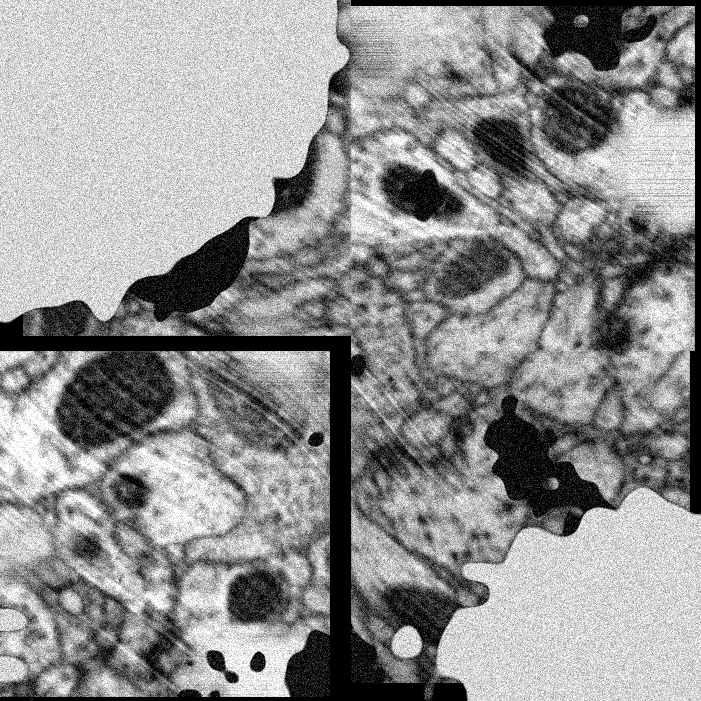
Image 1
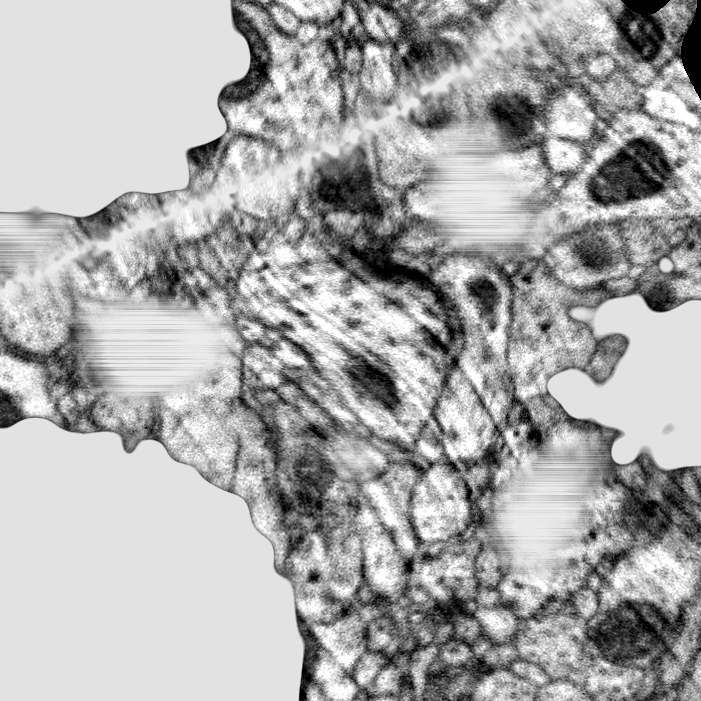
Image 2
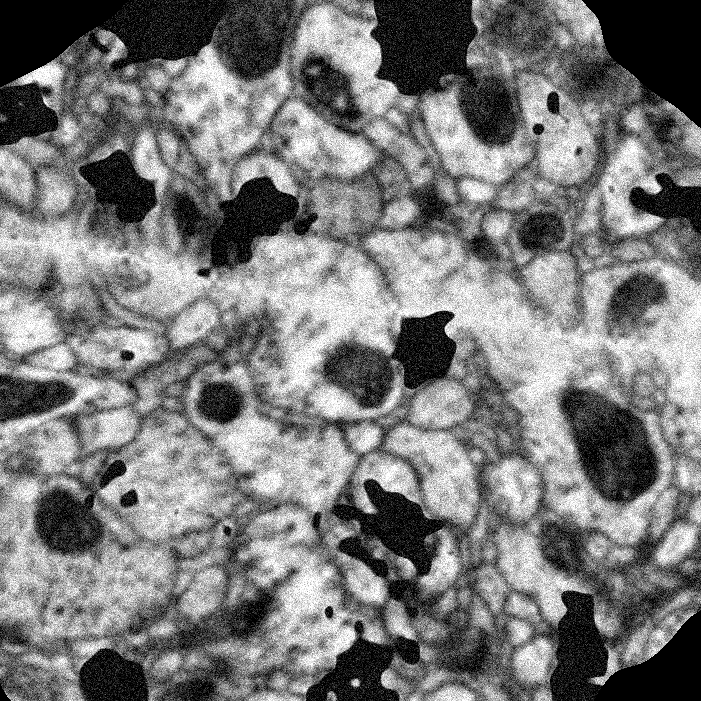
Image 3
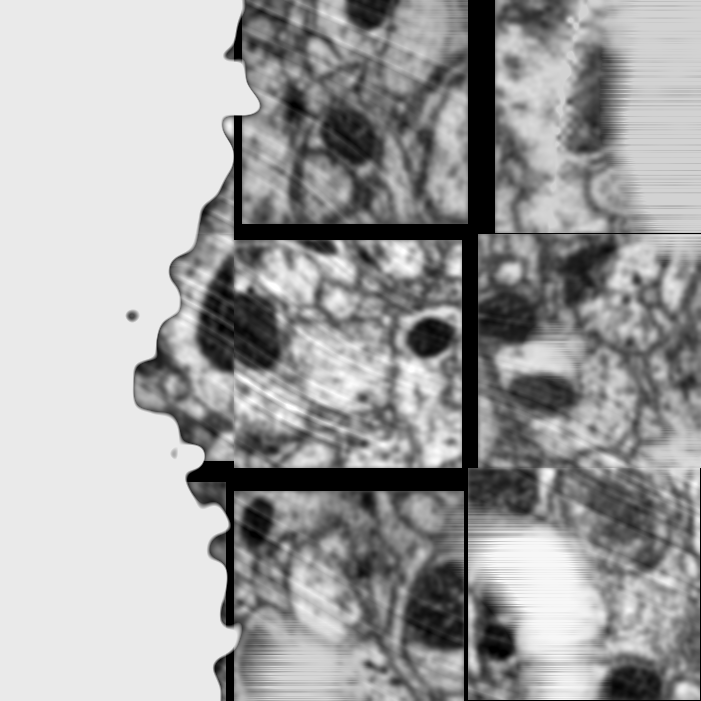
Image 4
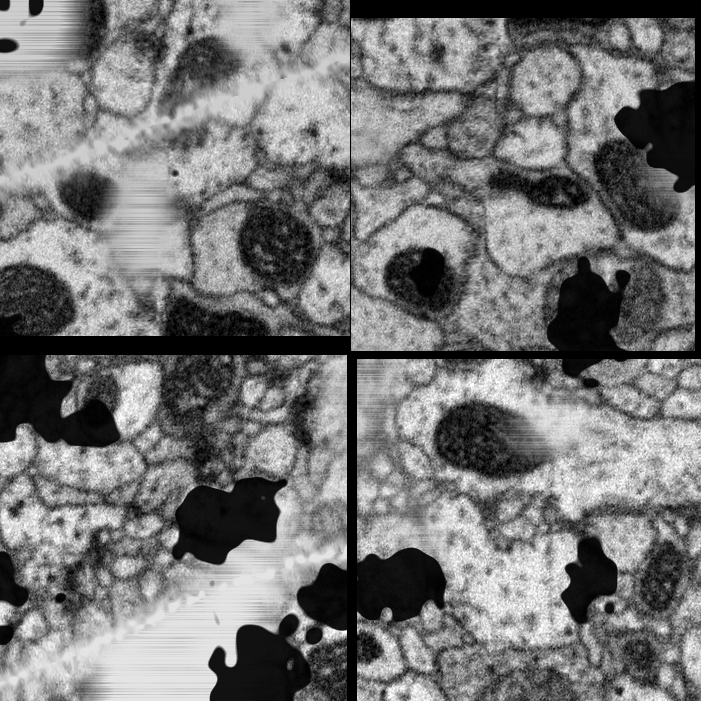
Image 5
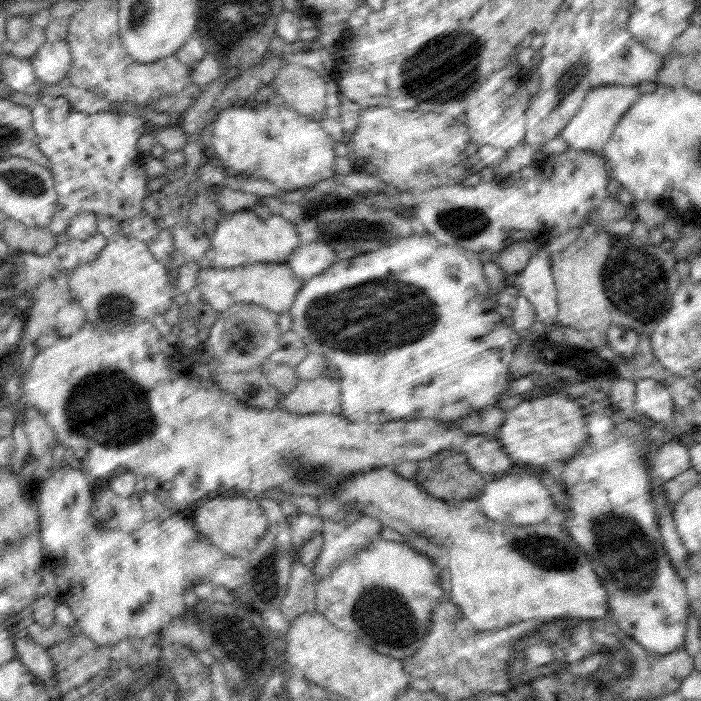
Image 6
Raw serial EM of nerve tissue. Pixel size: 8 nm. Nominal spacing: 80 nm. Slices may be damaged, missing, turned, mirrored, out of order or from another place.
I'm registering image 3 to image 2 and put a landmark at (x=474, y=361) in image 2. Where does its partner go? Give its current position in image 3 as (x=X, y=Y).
(x=271, y=432)

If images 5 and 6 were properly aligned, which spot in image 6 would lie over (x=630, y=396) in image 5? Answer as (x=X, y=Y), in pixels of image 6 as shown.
(x=250, y=384)

